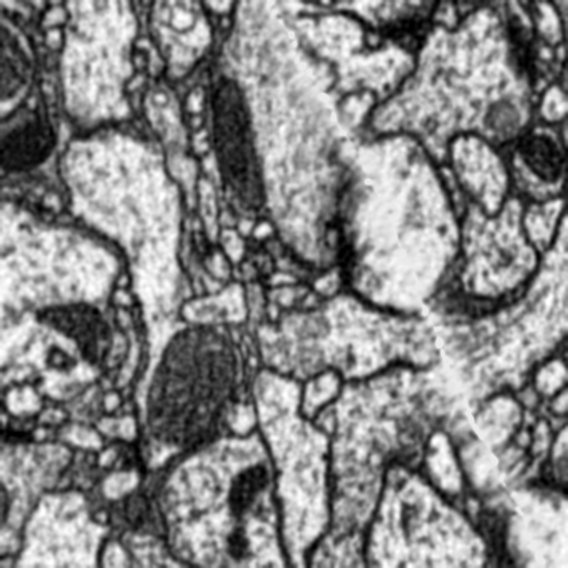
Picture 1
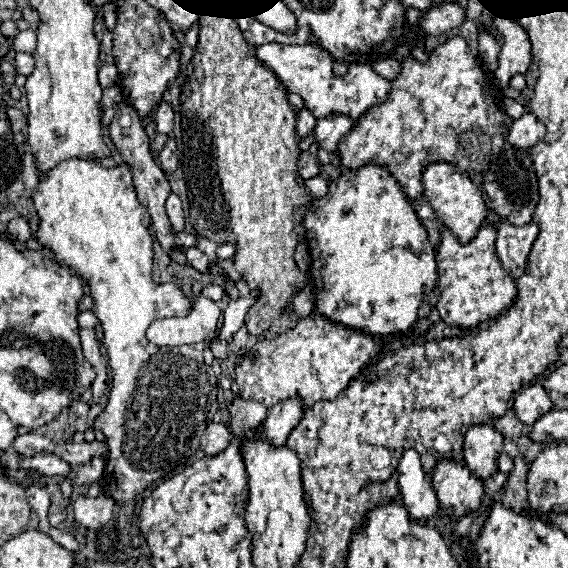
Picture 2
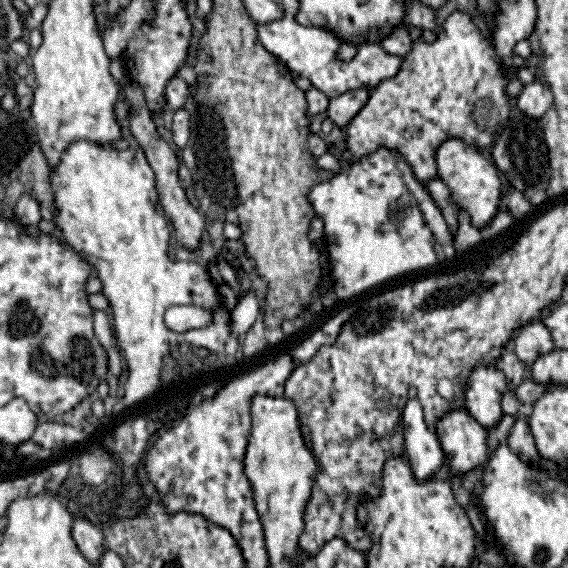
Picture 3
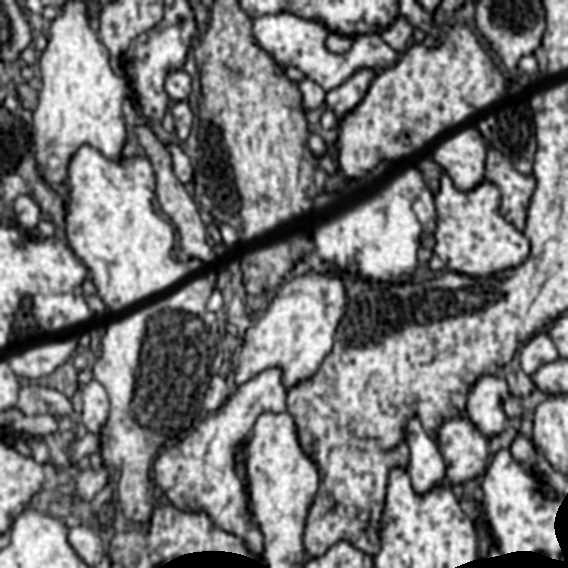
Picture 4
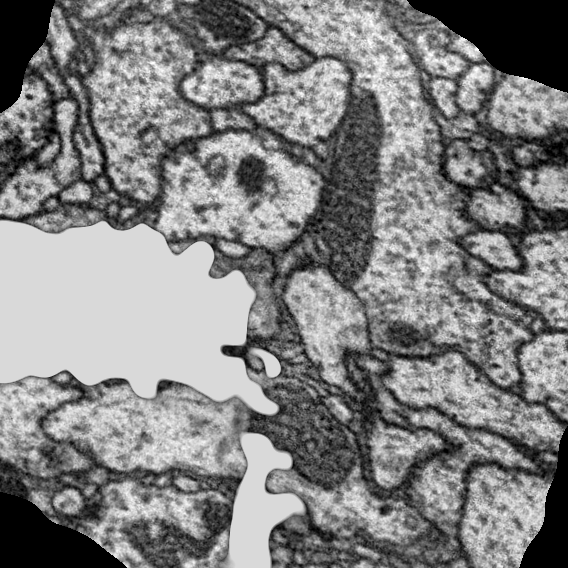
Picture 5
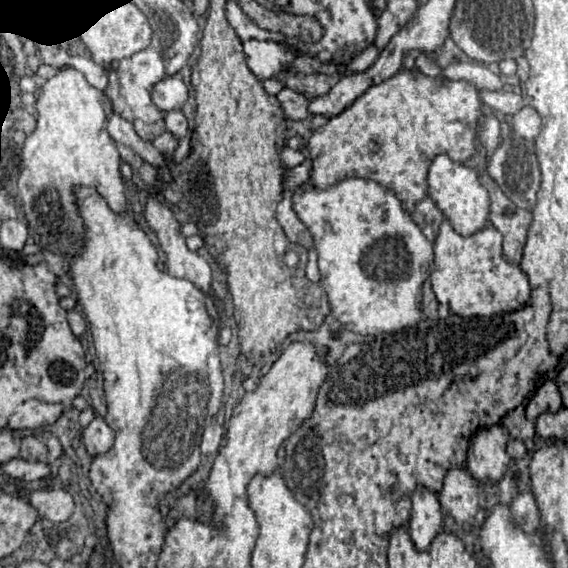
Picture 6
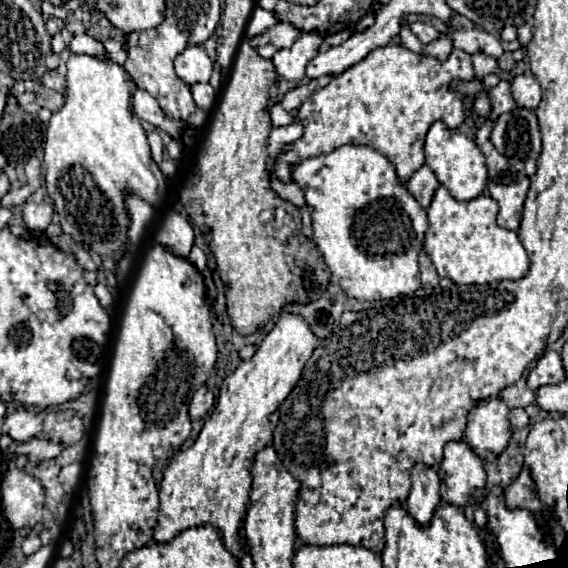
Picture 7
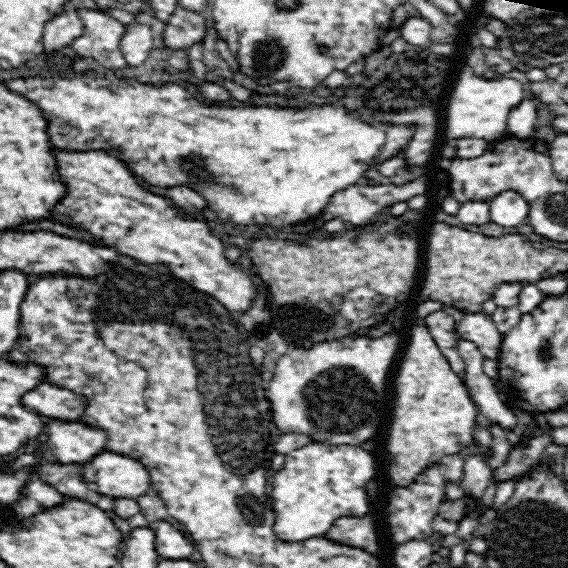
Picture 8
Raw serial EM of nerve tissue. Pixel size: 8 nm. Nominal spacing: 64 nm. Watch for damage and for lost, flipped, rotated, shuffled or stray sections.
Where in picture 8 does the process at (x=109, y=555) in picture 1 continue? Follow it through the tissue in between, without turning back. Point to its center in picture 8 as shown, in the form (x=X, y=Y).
(x=62, y=30)

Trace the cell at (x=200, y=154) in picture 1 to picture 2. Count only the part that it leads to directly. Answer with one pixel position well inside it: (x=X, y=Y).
(x=168, y=161)

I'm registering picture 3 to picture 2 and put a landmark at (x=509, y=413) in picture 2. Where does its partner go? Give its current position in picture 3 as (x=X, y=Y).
(x=509, y=351)

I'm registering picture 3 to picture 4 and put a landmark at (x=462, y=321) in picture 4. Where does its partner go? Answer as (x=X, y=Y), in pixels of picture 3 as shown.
(x=459, y=314)

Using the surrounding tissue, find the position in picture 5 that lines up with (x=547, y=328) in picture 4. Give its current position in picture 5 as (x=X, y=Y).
(x=422, y=78)

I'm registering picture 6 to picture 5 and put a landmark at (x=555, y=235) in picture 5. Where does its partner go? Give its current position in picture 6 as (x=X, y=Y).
(x=463, y=559)

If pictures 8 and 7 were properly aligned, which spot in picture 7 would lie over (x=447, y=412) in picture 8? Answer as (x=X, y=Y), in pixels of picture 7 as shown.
(x=381, y=78)

